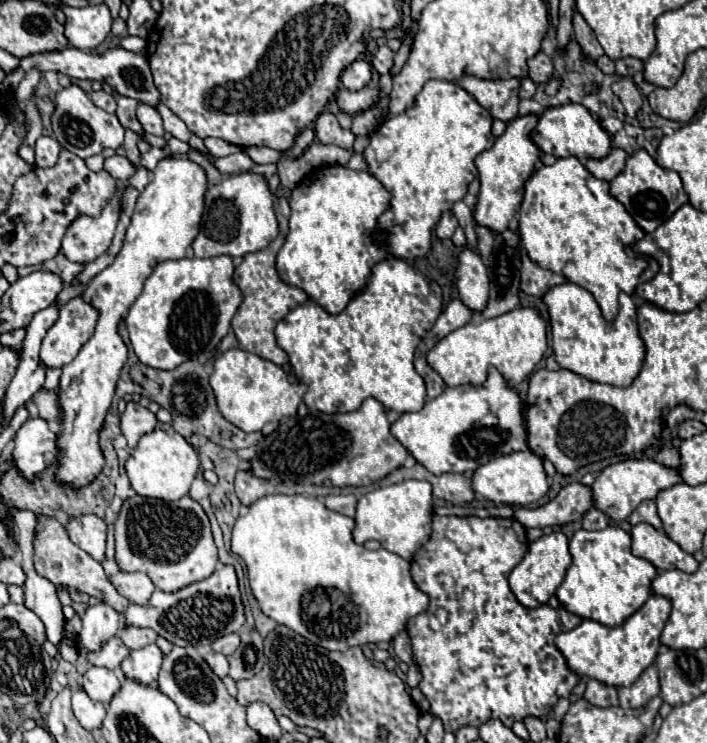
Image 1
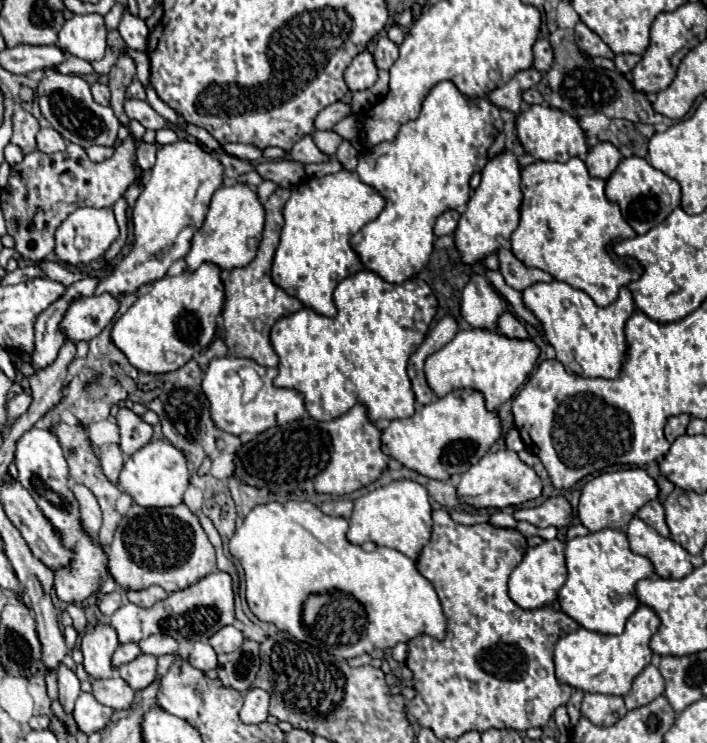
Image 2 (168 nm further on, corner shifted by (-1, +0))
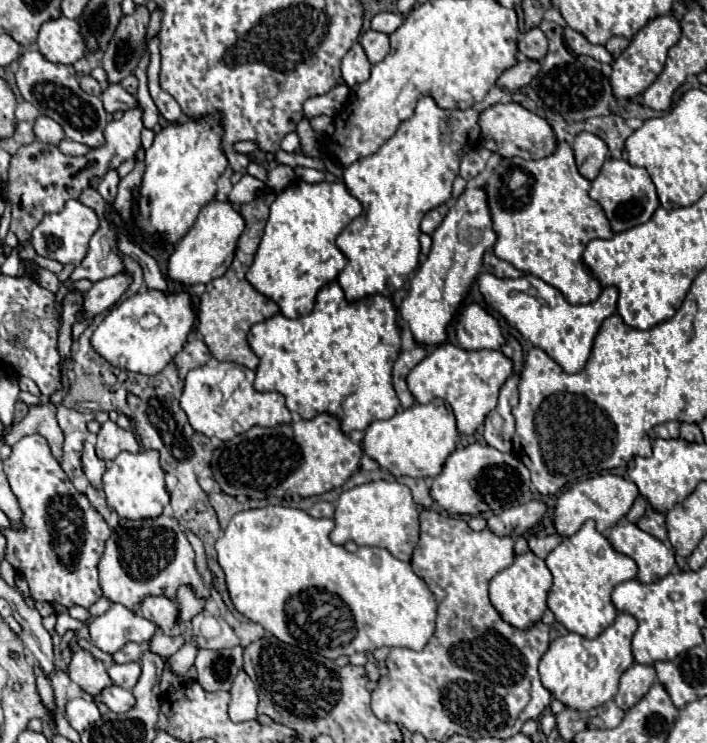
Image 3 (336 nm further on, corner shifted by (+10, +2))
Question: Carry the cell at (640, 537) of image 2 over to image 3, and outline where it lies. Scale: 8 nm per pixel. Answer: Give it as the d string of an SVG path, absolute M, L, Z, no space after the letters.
M623 520L615 524L607 538L617 552L637 562L637 578L645 584L665 578L675 566L675 552L661 540L639 530L633 522Z

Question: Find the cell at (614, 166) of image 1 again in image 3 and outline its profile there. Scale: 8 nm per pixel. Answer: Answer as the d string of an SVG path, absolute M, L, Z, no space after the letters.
M589 132L577 134L575 144L573 144L573 152L575 152L577 168L579 168L579 172L581 172L587 180L597 178L597 174L601 172L603 162L605 162L607 156L609 156L607 144L605 144L599 136L589 134Z

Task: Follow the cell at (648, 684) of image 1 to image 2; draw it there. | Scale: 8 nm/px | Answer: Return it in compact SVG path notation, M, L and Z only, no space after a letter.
M646 666L632 684L632 690L624 696L626 708L634 710L640 706L650 704L654 698L658 698L664 692L664 678L656 666Z

